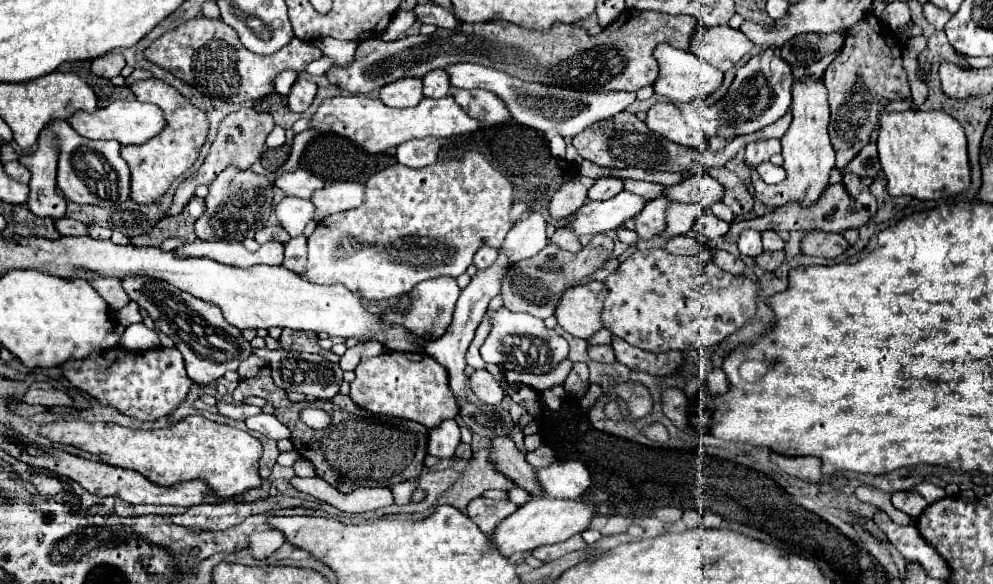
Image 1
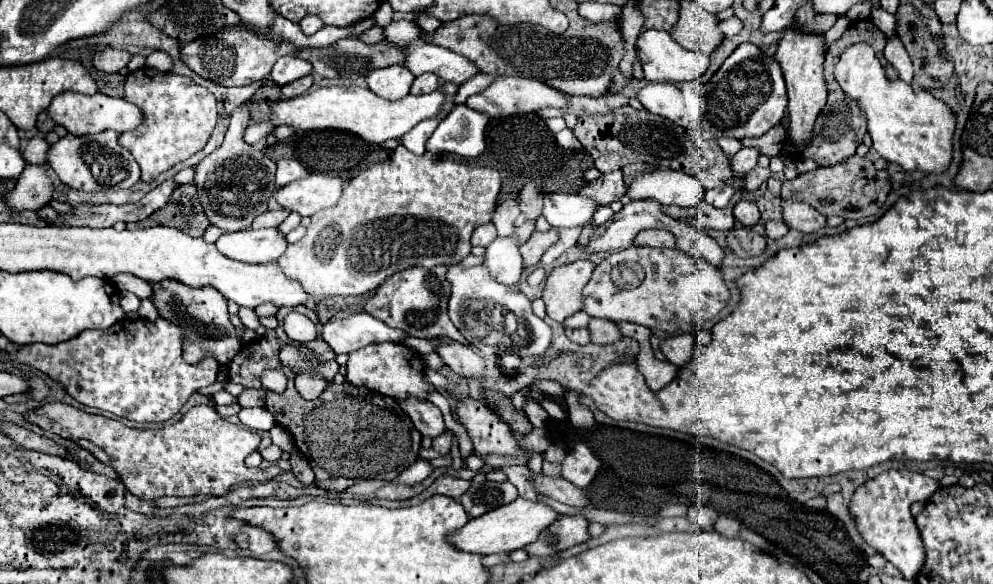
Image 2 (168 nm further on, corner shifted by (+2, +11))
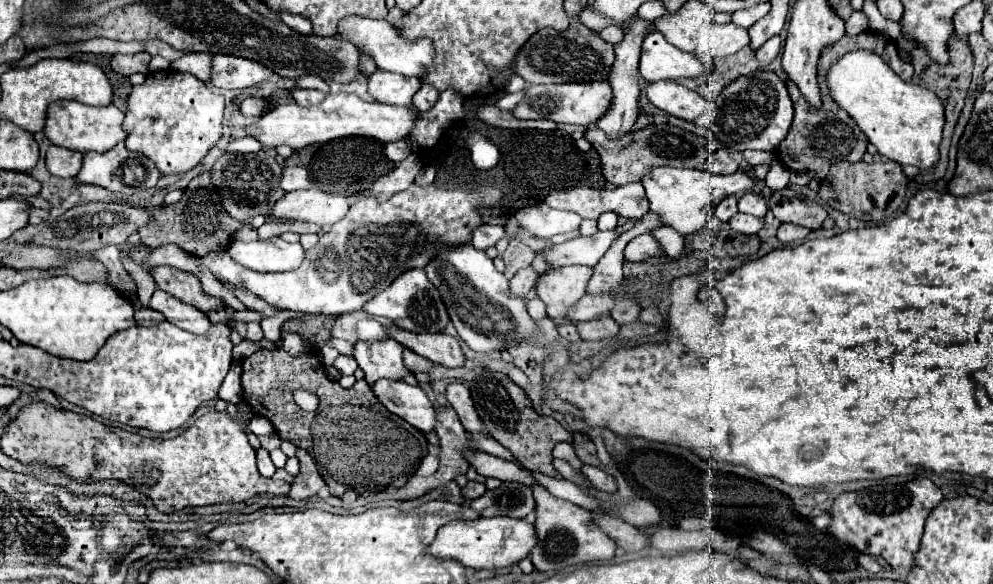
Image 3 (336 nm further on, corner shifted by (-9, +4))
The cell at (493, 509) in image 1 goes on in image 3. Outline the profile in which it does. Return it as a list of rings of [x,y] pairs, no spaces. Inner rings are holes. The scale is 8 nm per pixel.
[[[502,482],[496,490],[486,490],[484,496],[470,502],[470,508],[480,516],[510,516],[524,518],[534,510],[534,498],[528,486],[520,482]]]

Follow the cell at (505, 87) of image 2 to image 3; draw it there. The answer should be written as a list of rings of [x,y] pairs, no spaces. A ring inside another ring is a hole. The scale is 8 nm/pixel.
[[[530,84],[522,102],[516,104],[510,112],[520,120],[540,120],[548,118],[554,122],[564,124],[580,124],[590,126],[594,124],[602,112],[606,112],[606,104],[610,104],[610,84]]]

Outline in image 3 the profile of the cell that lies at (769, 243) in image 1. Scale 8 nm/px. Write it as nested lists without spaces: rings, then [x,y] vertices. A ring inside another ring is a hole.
[[[780,224],[780,228],[778,228],[778,240],[782,244],[804,240],[808,234],[810,234],[810,230],[802,228],[802,226],[794,226],[794,224]]]

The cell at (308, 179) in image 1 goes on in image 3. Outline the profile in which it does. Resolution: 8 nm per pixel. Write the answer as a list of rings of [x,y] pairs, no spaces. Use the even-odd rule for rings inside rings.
[[[284,168],[282,170],[282,182],[280,186],[286,190],[286,192],[292,192],[292,190],[300,190],[300,188],[310,188],[312,186],[312,180],[310,180],[310,174],[306,168]]]

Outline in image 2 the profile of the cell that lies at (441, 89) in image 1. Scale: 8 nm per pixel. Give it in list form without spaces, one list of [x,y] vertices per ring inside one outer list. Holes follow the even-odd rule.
[[[423,73],[419,77],[415,77],[413,85],[411,85],[411,93],[413,95],[423,95],[423,93],[431,93],[439,87],[439,77],[433,73]]]

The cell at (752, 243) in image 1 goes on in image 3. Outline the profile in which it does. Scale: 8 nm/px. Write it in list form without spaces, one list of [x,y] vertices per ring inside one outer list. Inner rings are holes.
[[[746,194],[738,200],[738,210],[742,214],[750,214],[750,216],[756,216],[756,218],[764,218],[766,216],[766,202],[764,198],[756,196],[756,194]]]

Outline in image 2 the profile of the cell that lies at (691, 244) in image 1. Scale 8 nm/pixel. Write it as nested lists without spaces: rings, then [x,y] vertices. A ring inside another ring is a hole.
[[[647,229],[647,231],[641,231],[633,245],[639,245],[639,247],[675,247],[675,237],[663,229]]]

